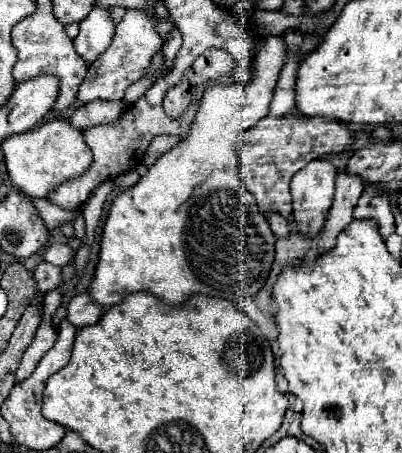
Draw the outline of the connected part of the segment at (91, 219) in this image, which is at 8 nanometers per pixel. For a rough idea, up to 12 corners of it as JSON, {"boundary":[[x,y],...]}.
{"boundary":[[113,182],[101,184],[81,214],[85,218],[85,240],[95,242],[107,194],[117,190]]}

